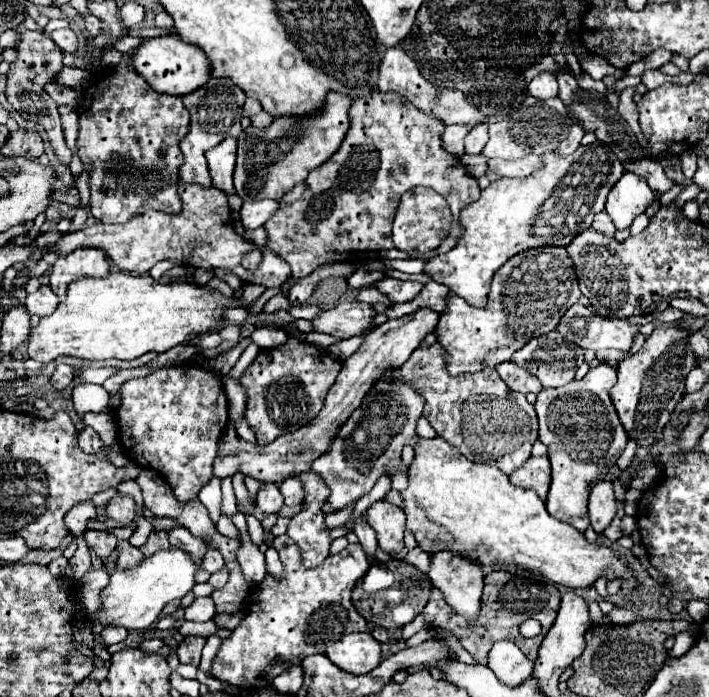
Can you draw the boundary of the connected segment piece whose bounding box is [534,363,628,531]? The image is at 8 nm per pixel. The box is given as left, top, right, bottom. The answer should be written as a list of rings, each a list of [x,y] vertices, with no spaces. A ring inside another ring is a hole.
[[[600,363],[590,369],[580,381],[570,381],[558,389],[544,389],[538,393],[536,413],[540,423],[540,441],[548,447],[552,463],[552,485],[546,497],[548,513],[578,531],[586,531],[588,521],[588,495],[592,483],[606,473],[622,455],[628,439],[622,423],[614,411],[608,391],[616,383],[616,369]]]

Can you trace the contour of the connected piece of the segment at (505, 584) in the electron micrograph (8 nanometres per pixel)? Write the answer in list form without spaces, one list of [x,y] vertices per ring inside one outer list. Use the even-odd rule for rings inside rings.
[[[494,571],[494,573],[490,573],[486,577],[486,587],[484,587],[484,595],[482,595],[482,607],[480,607],[480,615],[478,615],[476,625],[470,627],[463,616],[456,614],[448,603],[444,601],[444,597],[442,597],[442,593],[438,589],[432,589],[430,601],[424,607],[422,615],[424,615],[424,621],[426,621],[428,629],[440,627],[440,629],[452,633],[454,637],[458,637],[460,645],[474,657],[476,663],[486,665],[486,655],[488,655],[490,647],[500,639],[514,641],[530,661],[536,661],[538,647],[540,647],[544,635],[548,633],[548,629],[552,627],[552,623],[556,619],[556,613],[558,613],[558,607],[560,607],[558,591],[540,591],[540,581],[536,581],[536,579],[518,577],[518,575],[512,575],[508,571]],[[528,617],[540,621],[540,625],[542,625],[542,631],[534,639],[524,639],[518,633],[518,627]]]

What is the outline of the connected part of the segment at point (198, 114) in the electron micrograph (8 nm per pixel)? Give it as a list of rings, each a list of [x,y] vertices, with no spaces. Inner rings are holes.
[[[210,79],[204,87],[196,89],[190,95],[182,97],[186,109],[190,111],[190,133],[180,143],[184,165],[180,167],[180,181],[182,183],[198,183],[202,187],[212,187],[212,179],[206,167],[204,153],[206,149],[216,147],[226,137],[238,137],[242,133],[240,119],[242,119],[242,105],[246,101],[244,91],[234,85],[230,79]]]

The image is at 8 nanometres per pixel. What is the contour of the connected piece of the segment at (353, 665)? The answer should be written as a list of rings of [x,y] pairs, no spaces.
[[[348,633],[326,649],[328,659],[340,669],[364,675],[380,665],[380,643],[370,633]]]

